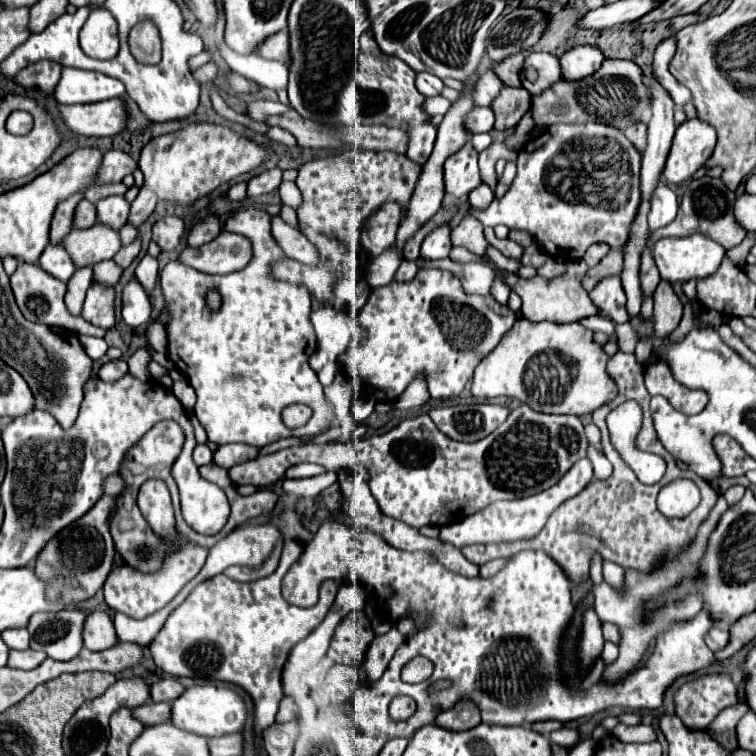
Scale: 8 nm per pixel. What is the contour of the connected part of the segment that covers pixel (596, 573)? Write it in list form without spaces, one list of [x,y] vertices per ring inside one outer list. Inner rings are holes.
[[[595,554],[590,566],[590,578],[595,584],[599,584],[603,581],[602,563],[603,561],[601,556],[599,554]]]

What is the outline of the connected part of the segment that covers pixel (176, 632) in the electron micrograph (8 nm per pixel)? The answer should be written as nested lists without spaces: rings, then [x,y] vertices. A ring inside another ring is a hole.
[[[285,539],[279,567],[269,577],[239,583],[225,575],[215,575],[199,583],[167,617],[155,641],[149,643],[155,665],[169,675],[217,679],[245,689],[255,705],[253,731],[257,747],[261,747],[261,731],[275,723],[275,713],[283,697],[281,669],[289,651],[323,621],[339,589],[339,583],[323,583],[319,603],[307,609],[288,603],[281,592],[283,575],[301,553],[301,541]]]

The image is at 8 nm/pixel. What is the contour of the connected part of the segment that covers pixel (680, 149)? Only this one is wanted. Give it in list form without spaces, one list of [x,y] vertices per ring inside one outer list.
[[[683,121],[673,137],[673,145],[663,169],[669,183],[685,183],[711,157],[717,143],[717,133],[705,121]]]

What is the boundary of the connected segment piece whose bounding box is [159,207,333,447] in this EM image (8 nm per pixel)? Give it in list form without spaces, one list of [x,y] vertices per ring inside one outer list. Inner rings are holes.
[[[253,207],[233,211],[225,221],[225,231],[245,235],[249,241],[253,241],[251,261],[241,271],[229,275],[205,275],[181,263],[167,263],[159,273],[159,287],[165,297],[163,311],[169,315],[169,323],[165,323],[167,359],[193,385],[197,393],[197,403],[193,411],[203,429],[207,431],[209,441],[213,441],[215,445],[247,443],[255,447],[265,447],[285,437],[309,439],[327,431],[333,419],[333,411],[325,399],[323,387],[315,371],[307,363],[309,355],[317,349],[315,331],[309,319],[309,291],[299,285],[277,281],[269,275],[273,261],[285,257],[269,231],[269,221],[269,213]],[[209,291],[217,291],[221,295],[221,307],[217,311],[207,309],[205,295]],[[291,403],[309,403],[309,407],[313,409],[313,417],[307,421],[307,425],[299,429],[289,429],[283,425],[281,411]]]

